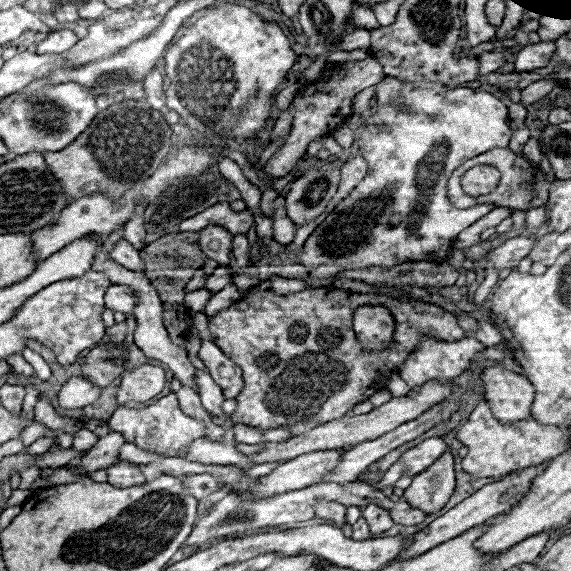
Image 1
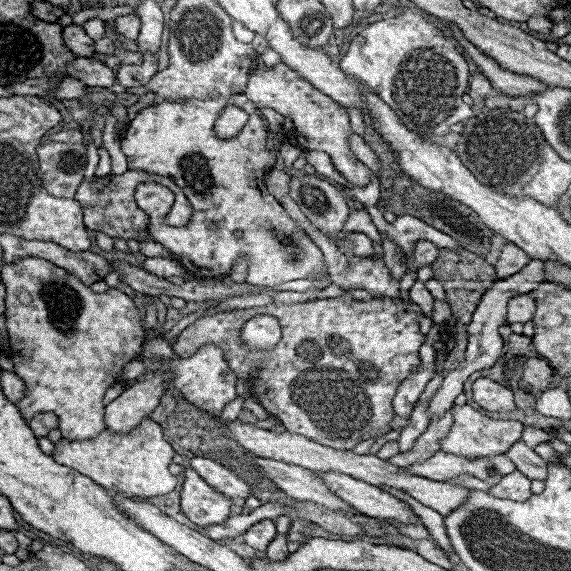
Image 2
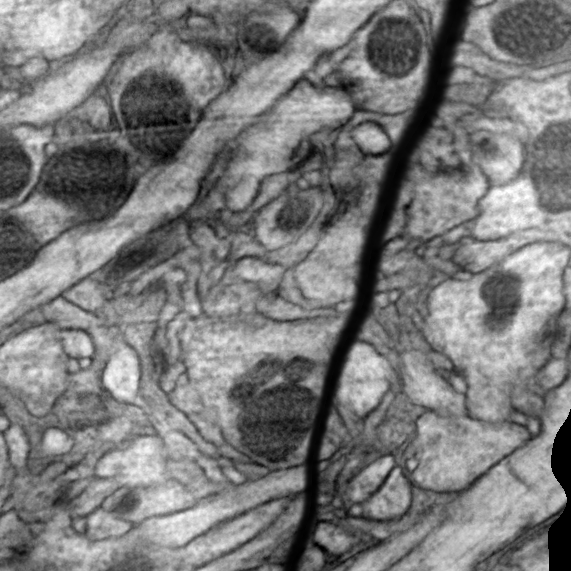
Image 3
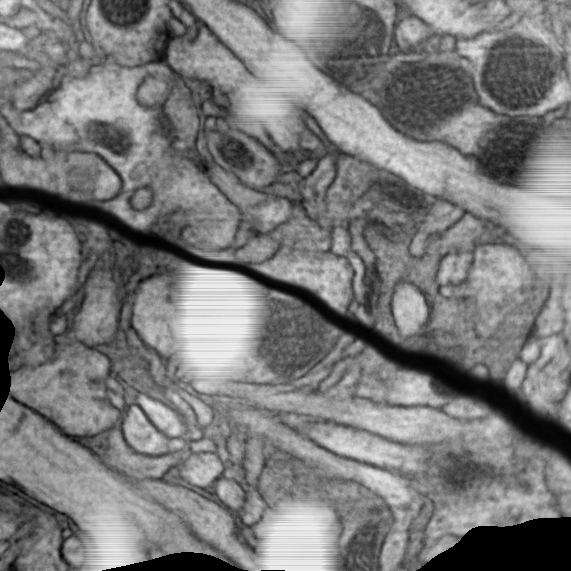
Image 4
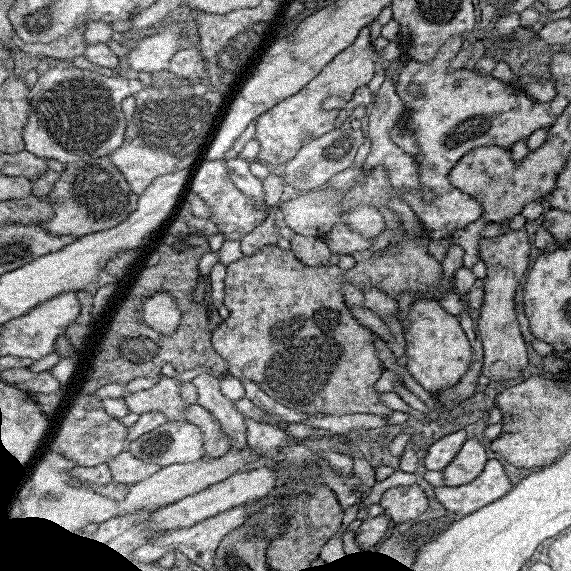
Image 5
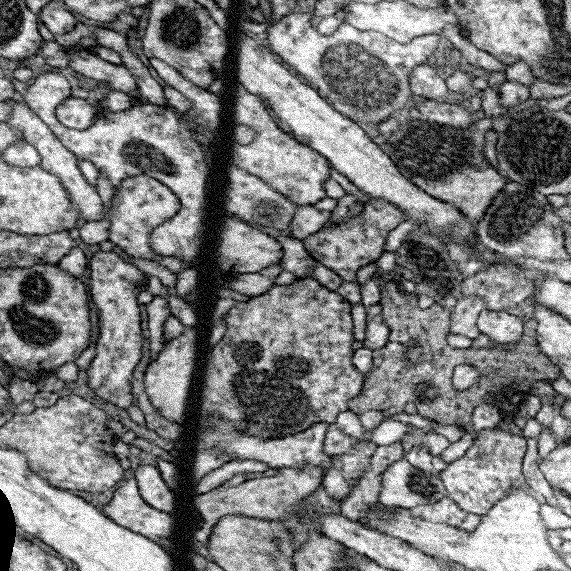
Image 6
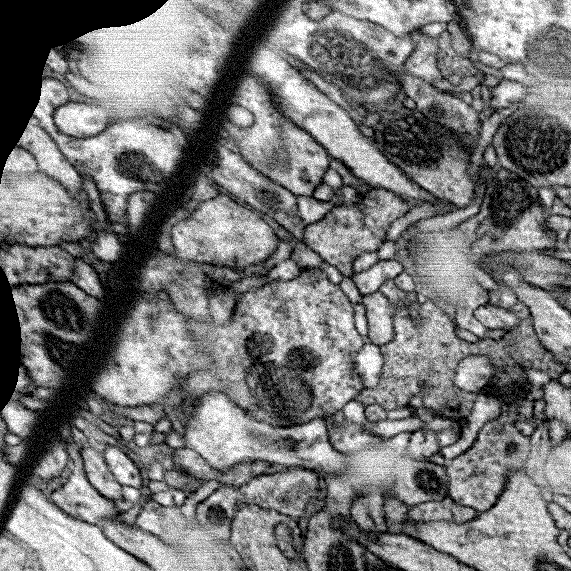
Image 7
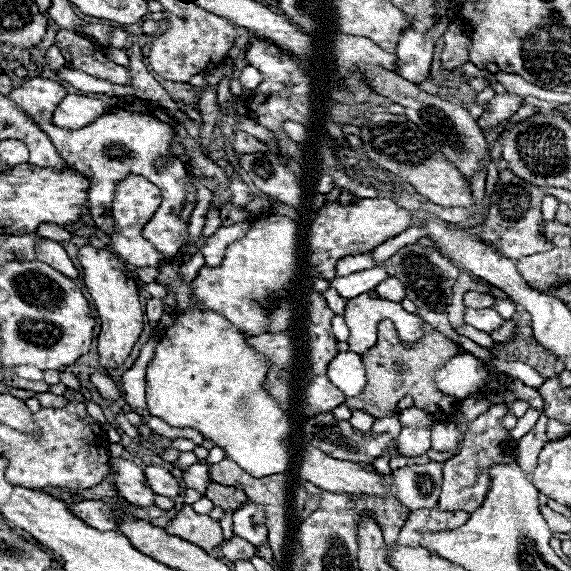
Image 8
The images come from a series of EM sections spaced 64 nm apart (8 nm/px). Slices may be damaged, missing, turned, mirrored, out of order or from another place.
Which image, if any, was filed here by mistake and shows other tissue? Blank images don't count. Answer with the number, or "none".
none

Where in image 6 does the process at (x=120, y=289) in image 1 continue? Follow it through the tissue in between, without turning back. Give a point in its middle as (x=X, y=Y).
(x=465, y=311)

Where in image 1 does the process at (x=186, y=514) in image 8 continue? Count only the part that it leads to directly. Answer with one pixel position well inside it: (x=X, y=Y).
(x=379, y=519)

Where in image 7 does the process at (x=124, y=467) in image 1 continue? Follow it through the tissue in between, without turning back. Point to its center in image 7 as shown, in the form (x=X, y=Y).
(x=447, y=510)

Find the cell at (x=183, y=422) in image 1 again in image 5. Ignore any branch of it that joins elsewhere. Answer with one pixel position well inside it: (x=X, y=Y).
(x=166, y=398)

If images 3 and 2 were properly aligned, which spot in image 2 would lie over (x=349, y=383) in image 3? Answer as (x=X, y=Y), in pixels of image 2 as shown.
(x=225, y=383)

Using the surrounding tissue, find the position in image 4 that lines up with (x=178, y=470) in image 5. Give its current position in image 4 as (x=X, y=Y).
(x=426, y=416)

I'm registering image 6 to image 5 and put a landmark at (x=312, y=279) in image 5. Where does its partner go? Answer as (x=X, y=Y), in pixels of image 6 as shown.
(x=251, y=313)

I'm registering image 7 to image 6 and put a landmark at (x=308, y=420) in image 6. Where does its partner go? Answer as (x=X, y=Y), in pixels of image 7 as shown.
(x=311, y=413)

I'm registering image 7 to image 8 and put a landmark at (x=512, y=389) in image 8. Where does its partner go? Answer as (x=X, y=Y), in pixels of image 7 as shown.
(x=520, y=386)

